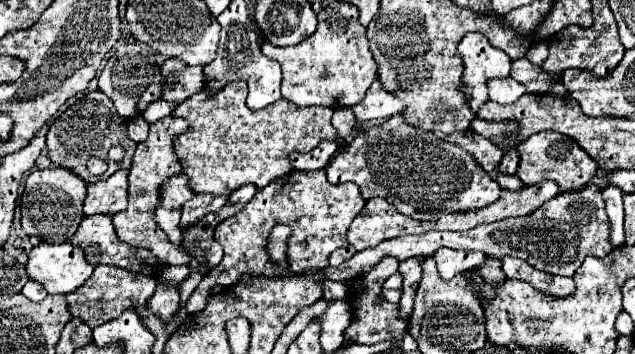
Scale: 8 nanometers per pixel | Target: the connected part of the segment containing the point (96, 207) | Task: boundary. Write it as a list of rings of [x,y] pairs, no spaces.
[[[117,170],[107,180],[87,184],[83,214],[117,214],[127,206],[127,172]]]

